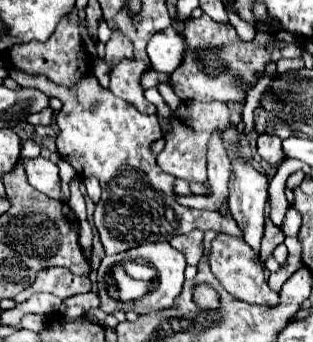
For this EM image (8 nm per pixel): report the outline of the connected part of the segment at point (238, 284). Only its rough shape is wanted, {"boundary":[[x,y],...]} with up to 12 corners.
{"boundary":[[220,232],[210,246],[212,274],[234,298],[278,304],[258,254]]}

